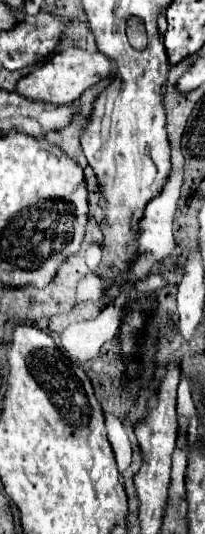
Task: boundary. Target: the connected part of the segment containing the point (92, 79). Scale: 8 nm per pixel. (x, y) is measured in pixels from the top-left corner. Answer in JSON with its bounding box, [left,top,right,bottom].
[16,48,112,106]

